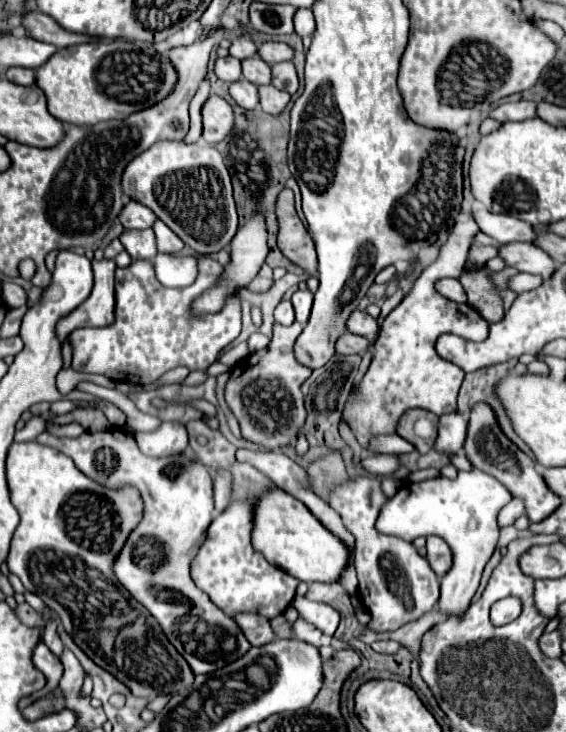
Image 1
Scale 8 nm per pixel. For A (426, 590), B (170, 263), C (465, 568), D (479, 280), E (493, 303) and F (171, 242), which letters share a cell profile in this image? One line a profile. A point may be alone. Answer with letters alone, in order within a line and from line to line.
A
B
C
D E
F

